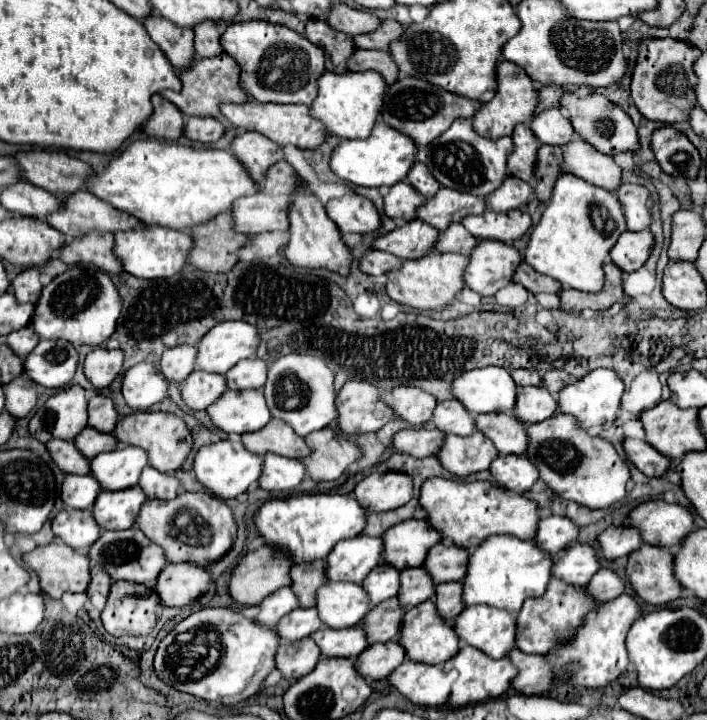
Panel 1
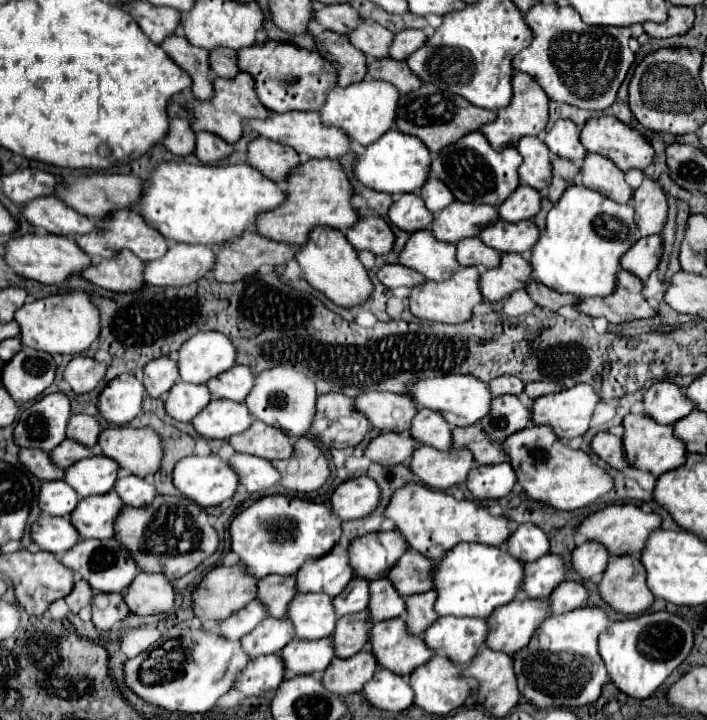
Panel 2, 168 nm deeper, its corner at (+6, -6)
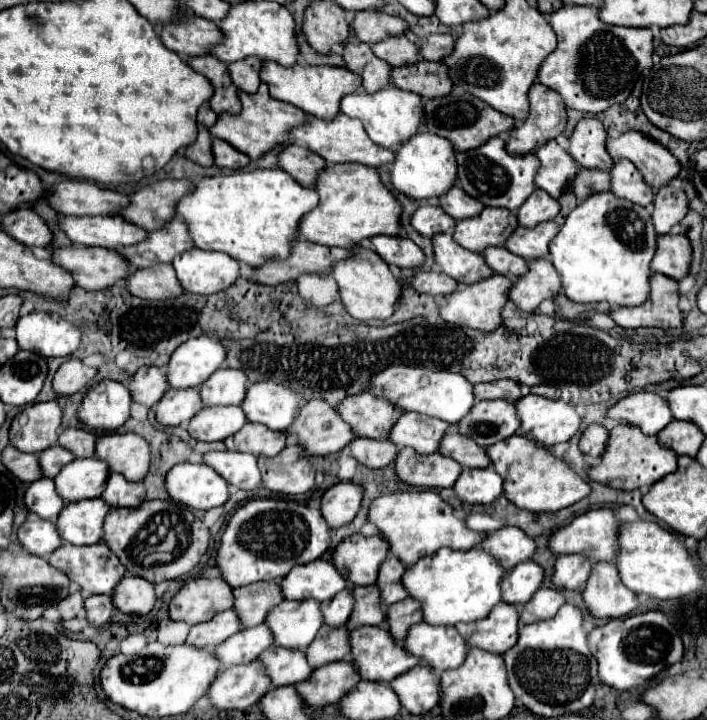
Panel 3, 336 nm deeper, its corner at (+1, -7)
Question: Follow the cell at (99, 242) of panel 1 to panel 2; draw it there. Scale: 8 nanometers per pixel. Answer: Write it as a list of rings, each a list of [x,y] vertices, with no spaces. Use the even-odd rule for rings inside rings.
[[[121,250],[111,260],[101,260],[87,268],[81,276],[111,292],[135,292],[145,286],[145,262],[127,250]]]

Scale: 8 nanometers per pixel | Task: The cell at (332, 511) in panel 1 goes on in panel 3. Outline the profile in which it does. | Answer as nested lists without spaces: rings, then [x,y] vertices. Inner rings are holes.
[[[252,499],[228,521],[216,563],[230,587],[244,587],[256,581],[284,579],[296,563],[320,559],[330,545],[330,527],[320,509],[288,499]]]

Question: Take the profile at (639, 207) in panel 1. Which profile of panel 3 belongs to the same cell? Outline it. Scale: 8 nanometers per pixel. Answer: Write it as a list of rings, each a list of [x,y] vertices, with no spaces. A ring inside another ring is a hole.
[[[662,185],[652,201],[652,223],[656,233],[670,233],[670,229],[682,221],[688,211],[686,193],[680,187]]]

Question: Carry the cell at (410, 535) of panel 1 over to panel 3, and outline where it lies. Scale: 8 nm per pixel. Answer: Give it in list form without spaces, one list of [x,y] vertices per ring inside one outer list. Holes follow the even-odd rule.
[[[360,533],[346,537],[334,551],[334,565],[346,571],[352,585],[376,583],[376,573],[390,553],[390,545],[382,537],[364,537]]]

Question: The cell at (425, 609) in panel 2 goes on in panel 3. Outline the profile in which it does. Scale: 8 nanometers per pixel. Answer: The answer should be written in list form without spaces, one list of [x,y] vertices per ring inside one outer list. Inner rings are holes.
[[[406,597],[400,603],[394,603],[386,611],[388,623],[390,623],[390,633],[394,635],[396,641],[404,641],[408,629],[420,621],[424,621],[422,613],[422,603],[416,601],[414,597]]]

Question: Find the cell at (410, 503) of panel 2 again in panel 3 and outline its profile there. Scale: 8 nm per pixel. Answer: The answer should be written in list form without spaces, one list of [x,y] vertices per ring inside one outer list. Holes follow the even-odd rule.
[[[408,491],[378,497],[370,507],[368,519],[390,543],[390,551],[406,565],[414,565],[420,557],[432,555],[442,547],[464,551],[478,547],[484,541],[484,533],[468,529],[466,519],[456,517],[452,505],[442,501],[442,497],[434,491]]]

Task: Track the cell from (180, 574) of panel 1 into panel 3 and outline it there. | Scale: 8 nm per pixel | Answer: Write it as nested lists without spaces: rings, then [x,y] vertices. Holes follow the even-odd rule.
[[[124,577],[112,593],[118,611],[128,615],[148,615],[156,605],[154,585],[142,577]]]

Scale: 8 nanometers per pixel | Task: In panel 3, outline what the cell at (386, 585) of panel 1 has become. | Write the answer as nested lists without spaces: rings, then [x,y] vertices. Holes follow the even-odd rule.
[[[348,583],[344,587],[344,591],[340,591],[334,599],[322,603],[322,613],[324,613],[326,625],[330,625],[330,627],[344,625],[348,621],[348,617],[352,615],[352,605],[354,605],[352,585]]]

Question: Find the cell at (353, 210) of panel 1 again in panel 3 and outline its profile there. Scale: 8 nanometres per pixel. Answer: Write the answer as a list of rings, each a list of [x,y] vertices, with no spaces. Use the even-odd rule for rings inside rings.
[[[376,235],[370,237],[374,251],[388,263],[396,267],[418,267],[424,261],[424,253],[408,237]]]

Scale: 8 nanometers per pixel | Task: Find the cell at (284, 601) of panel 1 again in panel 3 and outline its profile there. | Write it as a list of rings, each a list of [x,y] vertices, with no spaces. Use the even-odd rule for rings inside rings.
[[[228,609],[216,615],[214,619],[210,619],[208,623],[194,625],[186,643],[194,647],[202,647],[202,649],[214,649],[216,645],[220,645],[222,641],[226,641],[240,629],[244,629],[240,625],[240,617],[236,615],[234,609]]]

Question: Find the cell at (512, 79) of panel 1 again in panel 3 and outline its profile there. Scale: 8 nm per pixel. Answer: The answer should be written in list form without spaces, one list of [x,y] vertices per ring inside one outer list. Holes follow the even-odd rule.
[[[534,83],[528,97],[530,97],[530,115],[528,115],[528,119],[516,121],[514,129],[510,129],[504,135],[506,149],[512,155],[526,155],[530,151],[536,151],[536,147],[544,145],[544,141],[558,137],[564,131],[564,125],[566,125],[566,105],[562,101],[562,97],[556,95],[552,89],[548,89],[542,83]]]

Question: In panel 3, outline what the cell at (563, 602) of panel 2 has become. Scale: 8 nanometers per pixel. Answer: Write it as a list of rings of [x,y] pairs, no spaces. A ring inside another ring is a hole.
[[[540,589],[528,605],[522,607],[520,611],[520,621],[522,625],[526,623],[538,623],[544,619],[552,619],[560,605],[566,603],[566,597],[560,589]]]

